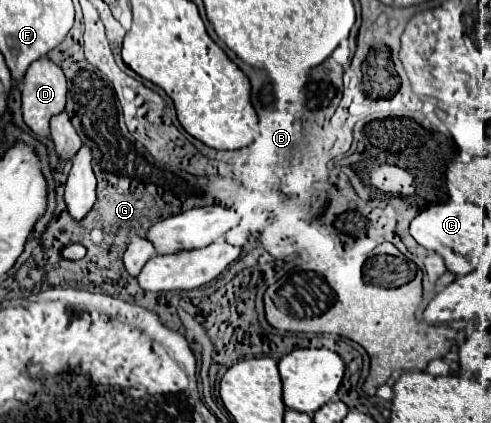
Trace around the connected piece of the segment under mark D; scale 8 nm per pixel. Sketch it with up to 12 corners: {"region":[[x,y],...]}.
{"region":[[38,58],[22,82],[22,118],[50,138],[66,106],[66,76]]}

